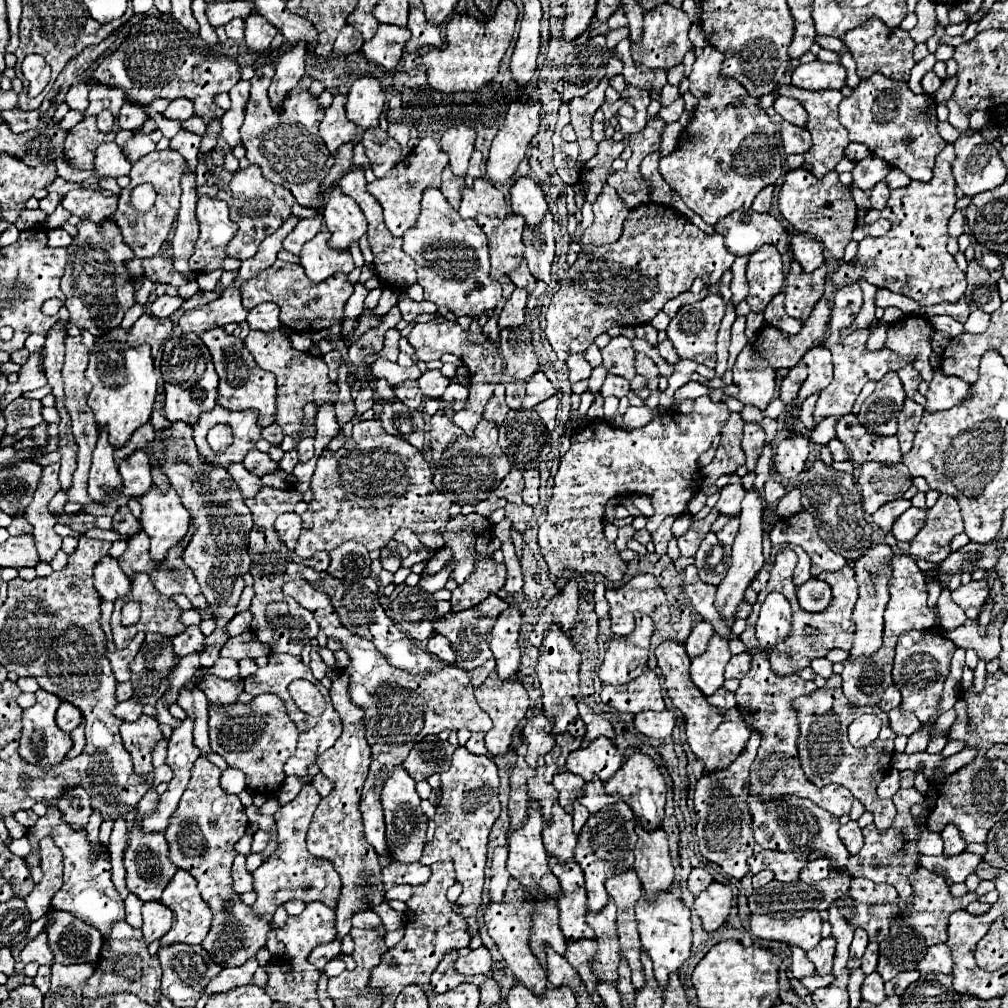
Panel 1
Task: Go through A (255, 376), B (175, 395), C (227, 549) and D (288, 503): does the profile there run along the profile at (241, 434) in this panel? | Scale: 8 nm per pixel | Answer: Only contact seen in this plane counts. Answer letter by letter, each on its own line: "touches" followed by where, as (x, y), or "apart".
A: touches (242, 409)
B: touches (205, 412)
C: touches (202, 455)
D: apart

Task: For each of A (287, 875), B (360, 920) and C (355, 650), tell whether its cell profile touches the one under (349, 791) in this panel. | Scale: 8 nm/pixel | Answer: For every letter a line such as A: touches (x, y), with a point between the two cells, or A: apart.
A: touches (323, 857)
B: touches (357, 912)
C: touches (368, 766)

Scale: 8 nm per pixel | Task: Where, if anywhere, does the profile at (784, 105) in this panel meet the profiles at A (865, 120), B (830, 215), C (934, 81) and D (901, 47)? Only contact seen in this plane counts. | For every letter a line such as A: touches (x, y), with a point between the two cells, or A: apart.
A: apart
B: apart
C: apart
D: apart

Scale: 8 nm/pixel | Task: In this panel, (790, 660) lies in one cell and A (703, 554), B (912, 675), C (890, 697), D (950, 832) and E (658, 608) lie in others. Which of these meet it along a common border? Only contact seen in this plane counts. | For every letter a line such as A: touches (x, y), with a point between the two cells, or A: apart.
A: apart
B: apart
C: apart
D: apart
E: apart

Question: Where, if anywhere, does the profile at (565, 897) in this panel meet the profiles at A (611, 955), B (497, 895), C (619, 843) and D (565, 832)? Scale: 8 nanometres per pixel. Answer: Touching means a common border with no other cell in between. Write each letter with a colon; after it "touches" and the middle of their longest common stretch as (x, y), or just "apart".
A: touches (590, 925)
B: apart
C: touches (584, 882)
D: touches (560, 862)

